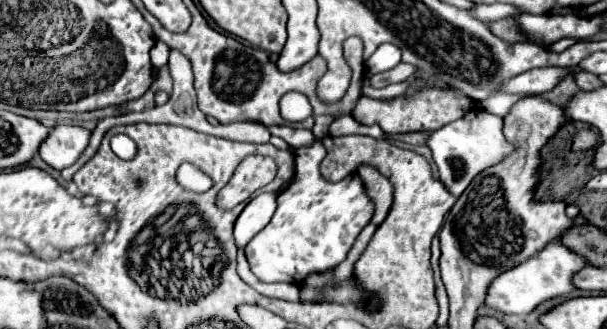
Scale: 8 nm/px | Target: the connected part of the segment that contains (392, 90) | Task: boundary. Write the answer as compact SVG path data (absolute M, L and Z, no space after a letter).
M412 77L400 83L387 85L386 87L382 89L373 89L373 87L371 87L369 83L369 80L364 79L363 80L363 96L371 97L374 99L384 98L384 100L395 98L405 93L405 91L408 89L409 85L411 84L411 79Z

